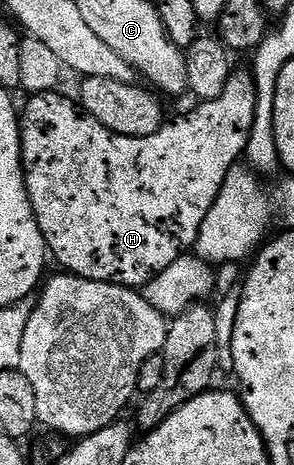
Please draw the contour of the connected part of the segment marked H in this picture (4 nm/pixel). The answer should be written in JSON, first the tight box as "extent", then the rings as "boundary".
{"extent":[20,71,256,291],"boundary":[[[238,71],[231,72],[228,83],[224,87],[224,95],[220,95],[211,101],[201,102],[197,107],[191,111],[187,117],[178,117],[174,122],[163,124],[162,129],[158,133],[153,133],[147,137],[129,137],[128,135],[116,135],[112,131],[108,131],[108,127],[101,125],[94,117],[90,117],[77,104],[74,105],[66,97],[61,97],[61,92],[55,91],[52,93],[35,93],[29,98],[30,102],[26,105],[26,110],[23,108],[20,113],[20,128],[22,130],[22,168],[26,170],[26,190],[30,196],[30,202],[34,208],[36,215],[36,223],[40,227],[40,231],[46,240],[46,247],[51,258],[54,257],[62,264],[61,268],[65,272],[84,279],[92,279],[93,281],[103,281],[104,283],[112,283],[113,285],[125,285],[127,289],[135,291],[141,290],[149,281],[156,275],[160,275],[160,271],[164,271],[172,263],[176,263],[176,259],[183,256],[187,251],[193,250],[198,244],[198,236],[200,235],[200,227],[204,227],[204,219],[208,219],[208,211],[212,211],[212,203],[216,203],[216,195],[220,195],[220,187],[224,187],[224,179],[228,175],[228,171],[233,165],[239,164],[243,160],[246,148],[248,147],[248,139],[252,135],[252,123],[256,119],[256,83],[254,82],[253,72],[246,71],[246,73],[238,73]]]}

